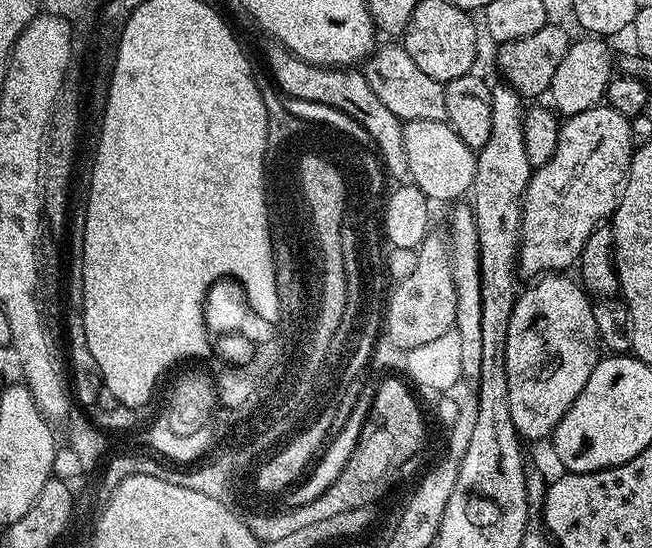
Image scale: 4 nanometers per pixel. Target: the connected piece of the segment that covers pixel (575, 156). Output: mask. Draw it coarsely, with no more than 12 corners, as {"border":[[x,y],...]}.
{"border":[[631,119],[561,123],[522,206],[518,272],[575,265],[626,194]]}

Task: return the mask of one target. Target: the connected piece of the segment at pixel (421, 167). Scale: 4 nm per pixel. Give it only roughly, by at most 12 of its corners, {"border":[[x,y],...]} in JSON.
{"border":[[443,121],[404,124],[411,183],[429,201],[474,182],[476,152]]}

